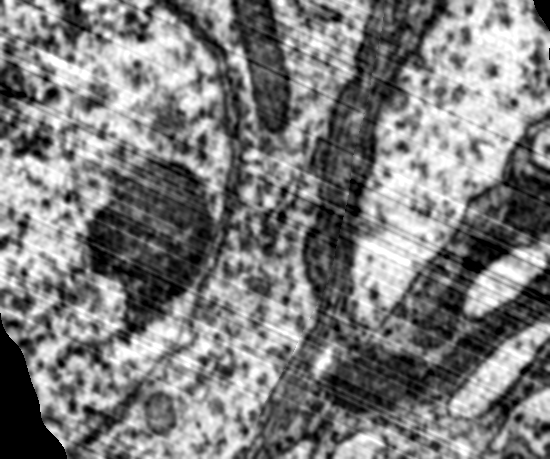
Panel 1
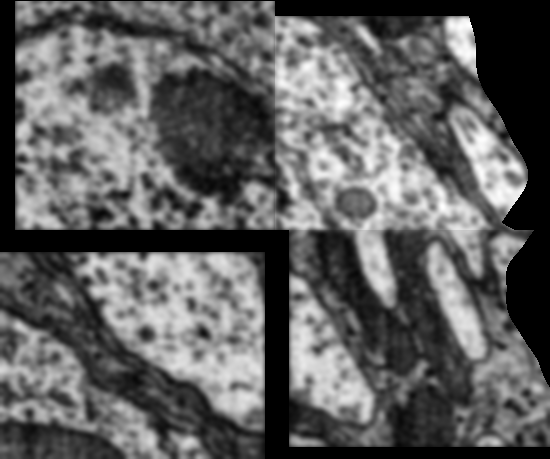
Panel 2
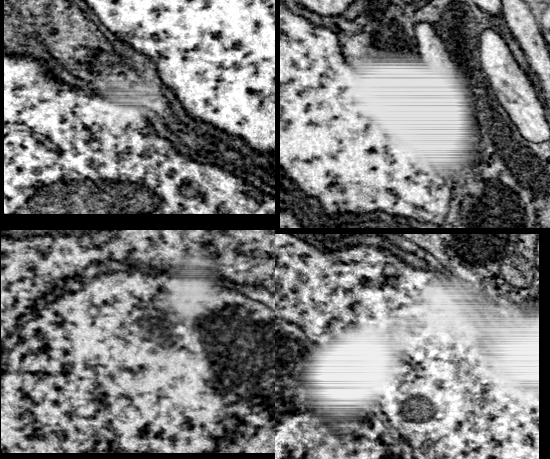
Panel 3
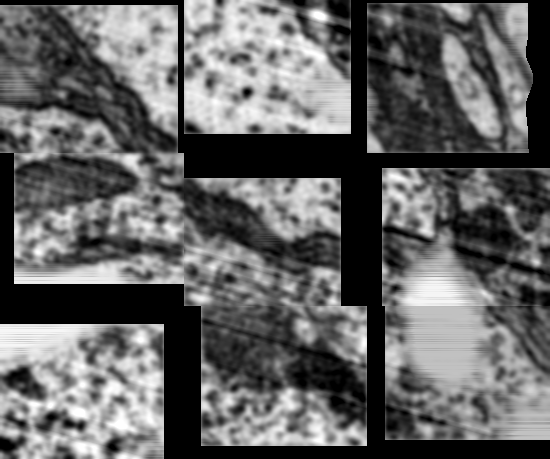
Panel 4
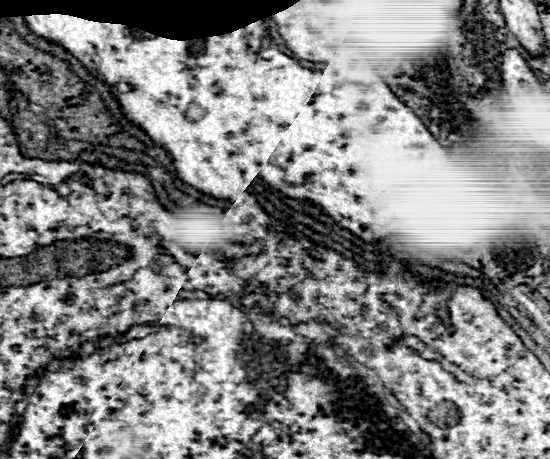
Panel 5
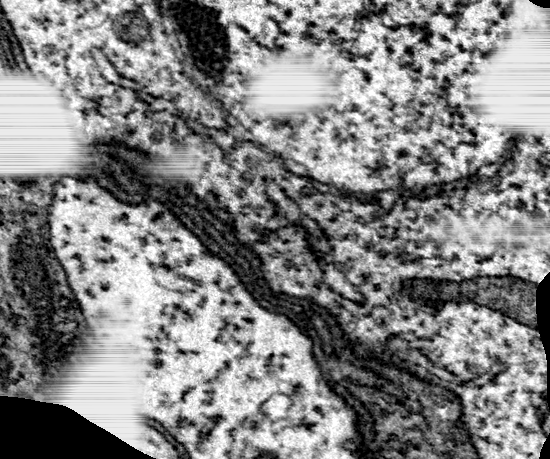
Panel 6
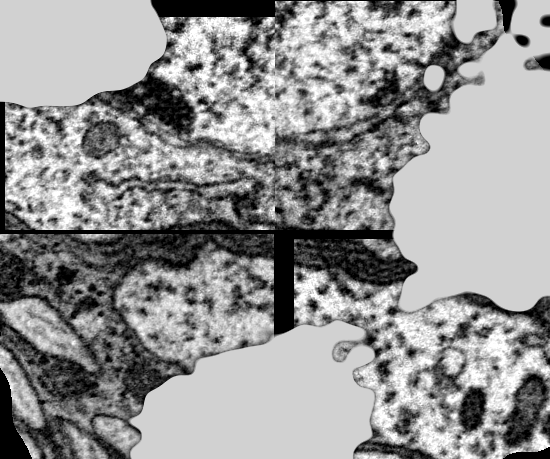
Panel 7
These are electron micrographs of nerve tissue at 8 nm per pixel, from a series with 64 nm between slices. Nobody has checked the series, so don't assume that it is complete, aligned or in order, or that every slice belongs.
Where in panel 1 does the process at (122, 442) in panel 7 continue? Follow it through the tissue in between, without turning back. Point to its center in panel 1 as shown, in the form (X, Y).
(501, 371)

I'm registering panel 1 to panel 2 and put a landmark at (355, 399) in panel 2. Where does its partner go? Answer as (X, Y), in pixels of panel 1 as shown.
(369, 306)

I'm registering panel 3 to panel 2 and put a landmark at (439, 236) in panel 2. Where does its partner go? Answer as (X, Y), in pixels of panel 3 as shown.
(495, 21)

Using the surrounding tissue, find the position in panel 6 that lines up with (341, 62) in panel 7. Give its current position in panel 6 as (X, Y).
(373, 120)

